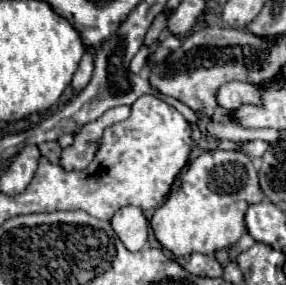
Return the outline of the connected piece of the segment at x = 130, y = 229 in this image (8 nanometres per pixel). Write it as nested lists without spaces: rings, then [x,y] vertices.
[[[137,207],[119,209],[111,219],[111,227],[129,251],[139,251],[147,245],[149,223],[141,209]]]

